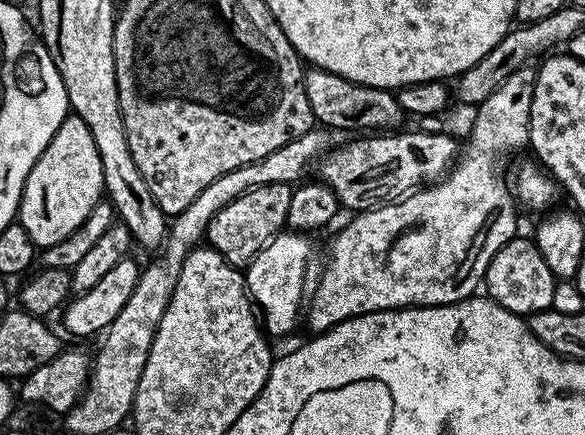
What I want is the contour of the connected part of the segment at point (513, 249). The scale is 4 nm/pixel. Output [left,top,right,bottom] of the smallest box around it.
[483,238,558,317]

